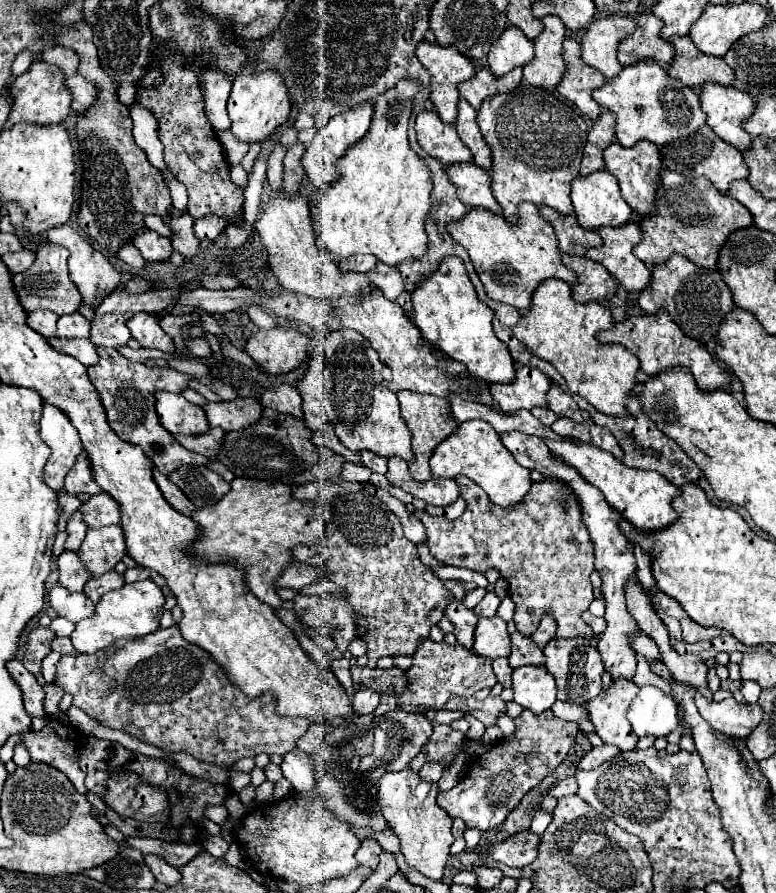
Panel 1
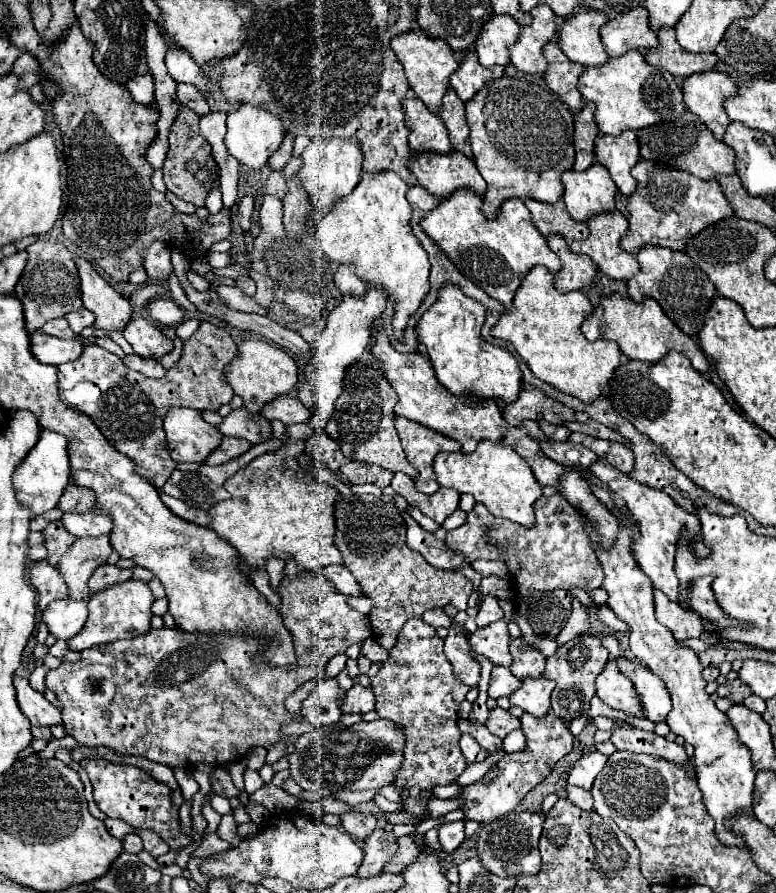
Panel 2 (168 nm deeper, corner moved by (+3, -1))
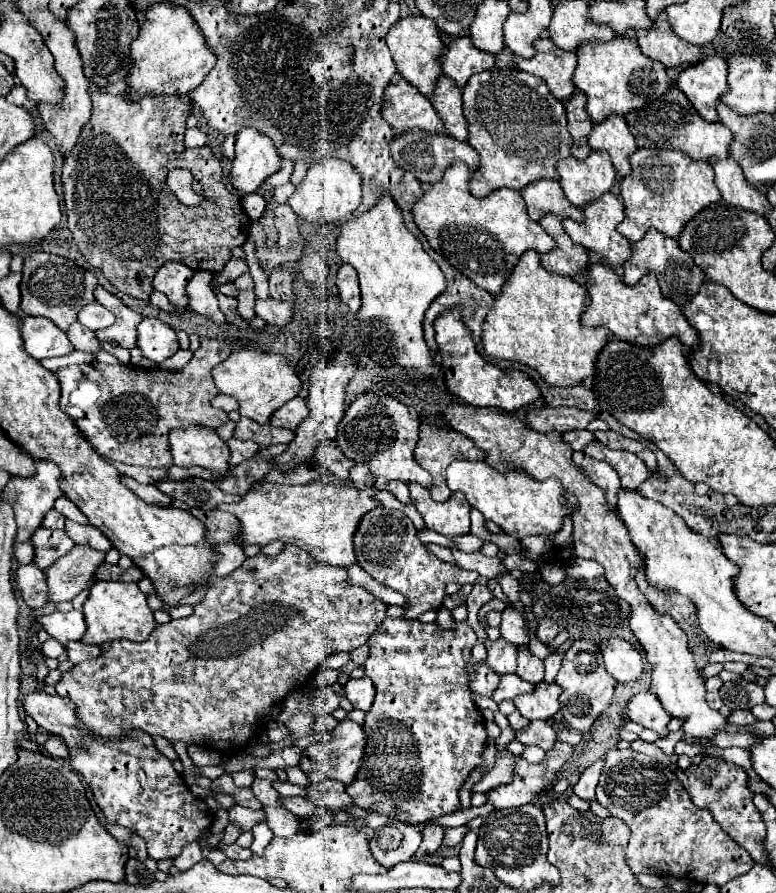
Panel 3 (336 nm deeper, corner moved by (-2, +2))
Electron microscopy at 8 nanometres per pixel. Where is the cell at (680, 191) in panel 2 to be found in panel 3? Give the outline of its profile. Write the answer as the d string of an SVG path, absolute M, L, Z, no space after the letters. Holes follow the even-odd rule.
M639 148L631 158L631 176L621 180L621 198L625 204L625 218L619 224L619 232L631 242L639 242L643 234L649 228L659 230L661 234L669 238L677 238L681 234L681 228L691 220L691 216L697 216L697 212L705 210L709 204L719 202L721 194L717 192L717 186L713 182L713 168L709 162L697 162L687 158L681 152L671 152L671 150L655 150L655 148Z

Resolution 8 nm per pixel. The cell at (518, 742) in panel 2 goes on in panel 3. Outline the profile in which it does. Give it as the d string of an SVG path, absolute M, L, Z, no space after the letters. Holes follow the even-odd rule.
M525 746L525 752L523 752L523 758L537 764L545 758L545 750L541 750L539 746Z

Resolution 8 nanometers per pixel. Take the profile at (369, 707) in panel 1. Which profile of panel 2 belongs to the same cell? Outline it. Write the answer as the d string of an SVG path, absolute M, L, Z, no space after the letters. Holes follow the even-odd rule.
M358 683L346 691L346 699L340 707L344 713L366 713L374 709L374 693L370 687L362 687Z

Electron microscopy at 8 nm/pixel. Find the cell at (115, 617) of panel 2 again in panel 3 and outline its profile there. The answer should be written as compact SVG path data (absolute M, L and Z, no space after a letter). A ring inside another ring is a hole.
M95 582L83 604L83 614L87 622L87 632L81 638L83 644L103 644L119 638L143 642L155 628L153 610L147 606L147 596L135 582Z

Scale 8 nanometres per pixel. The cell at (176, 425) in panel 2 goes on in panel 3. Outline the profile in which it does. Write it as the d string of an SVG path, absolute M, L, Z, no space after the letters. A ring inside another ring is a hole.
M189 424L169 434L169 446L175 466L205 466L215 472L227 472L229 450L213 428Z

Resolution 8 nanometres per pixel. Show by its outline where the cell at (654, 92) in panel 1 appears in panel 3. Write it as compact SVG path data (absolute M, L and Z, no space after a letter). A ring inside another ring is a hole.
M613 38L609 42L589 42L589 44L583 44L581 48L577 48L577 58L579 58L579 66L573 74L573 82L575 86L585 92L587 96L587 114L593 122L601 124L605 122L611 114L621 114L621 116L627 116L629 112L637 110L637 108L643 108L647 102L653 102L653 100L661 100L661 96L665 96L665 92L669 92L675 84L673 80L667 76L667 70L665 66L661 66L657 60L651 60L647 58L641 50L639 50L639 44L633 40L633 38Z

